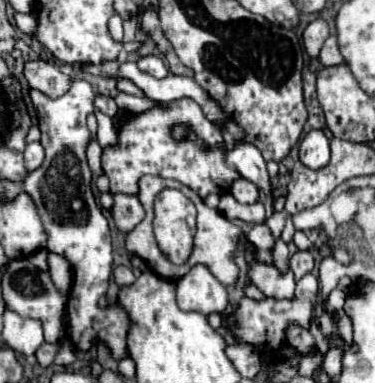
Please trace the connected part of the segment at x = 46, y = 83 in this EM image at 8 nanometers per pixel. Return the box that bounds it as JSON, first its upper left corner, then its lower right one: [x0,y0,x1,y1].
[23,60,71,98]

